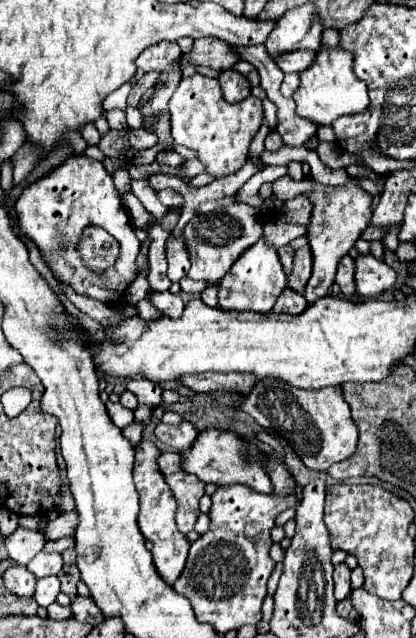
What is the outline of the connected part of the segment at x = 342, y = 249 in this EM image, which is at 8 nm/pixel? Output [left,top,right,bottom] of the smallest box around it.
[273,176,373,304]

